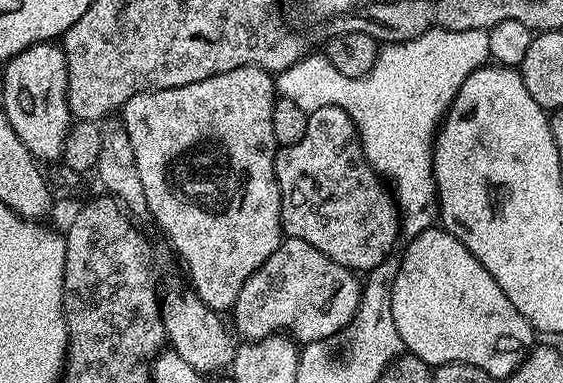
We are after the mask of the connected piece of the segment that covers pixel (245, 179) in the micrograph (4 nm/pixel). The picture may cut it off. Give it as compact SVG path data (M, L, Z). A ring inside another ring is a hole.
M254 64L240 66L236 70L228 70L224 74L216 74L212 78L204 78L204 82L192 82L188 86L176 86L168 90L141 92L132 98L120 110L120 119L126 126L128 142L132 142L132 150L136 160L136 171L140 173L140 183L144 186L146 211L158 223L158 228L170 239L172 247L178 251L186 272L190 275L189 287L207 304L213 312L226 314L233 309L236 298L240 298L240 290L244 290L244 282L252 278L260 265L268 262L272 254L282 245L282 195L274 169L274 158L280 149L276 142L276 134L272 134L272 110L276 99L276 80L271 73L257 68Z

